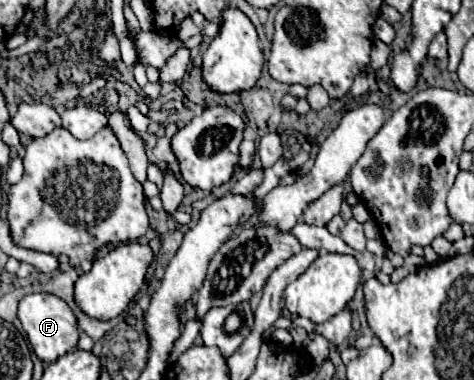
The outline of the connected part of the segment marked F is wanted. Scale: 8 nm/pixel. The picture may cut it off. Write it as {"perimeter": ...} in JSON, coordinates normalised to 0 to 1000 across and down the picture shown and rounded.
{"perimeter":[[[101,771],[55,776],[38,803],[38,839],[68,903],[72,929],[80,934],[80,945],[89,955],[110,955],[122,939],[160,918],[160,903],[165,903],[160,834],[148,818],[148,808],[131,787],[122,787],[118,776],[101,776]]]}

